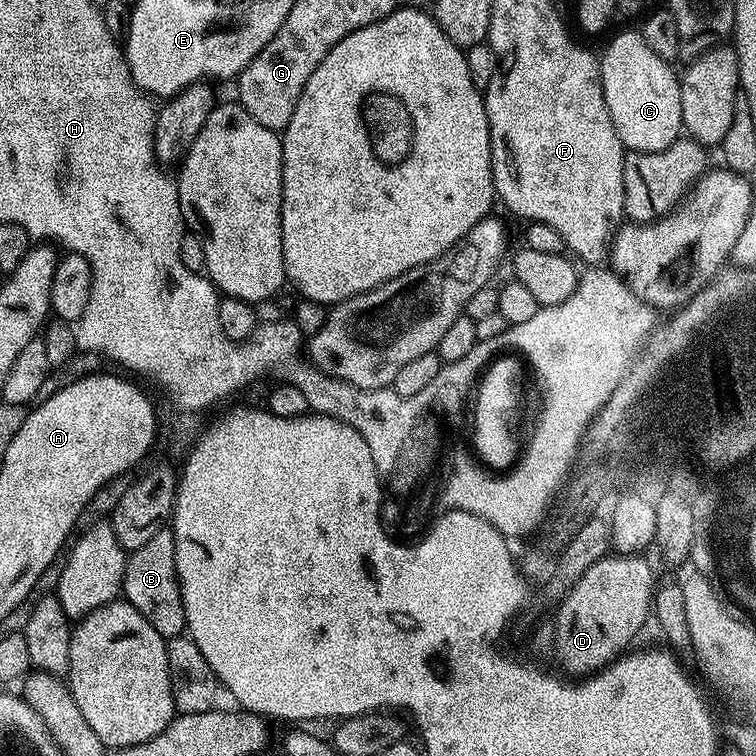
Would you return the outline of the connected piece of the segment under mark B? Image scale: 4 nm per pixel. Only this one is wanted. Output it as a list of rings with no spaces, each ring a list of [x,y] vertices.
[[[166,526],[161,532],[154,534],[154,538],[150,538],[150,542],[146,542],[146,546],[138,546],[138,550],[127,553],[124,561],[122,596],[123,599],[134,606],[134,610],[138,610],[138,614],[142,614],[142,618],[146,618],[146,622],[150,622],[150,626],[154,626],[154,630],[158,630],[160,636],[171,638],[185,635],[184,607],[182,606],[182,594],[180,593],[180,580],[176,577],[171,527]]]

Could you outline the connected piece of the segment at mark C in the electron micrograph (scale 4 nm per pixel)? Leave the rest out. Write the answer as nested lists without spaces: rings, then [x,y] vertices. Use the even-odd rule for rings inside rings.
[[[636,30],[618,33],[605,46],[599,62],[606,110],[625,149],[661,152],[675,144],[682,132],[682,98],[677,73],[672,73],[673,65],[658,58]]]

